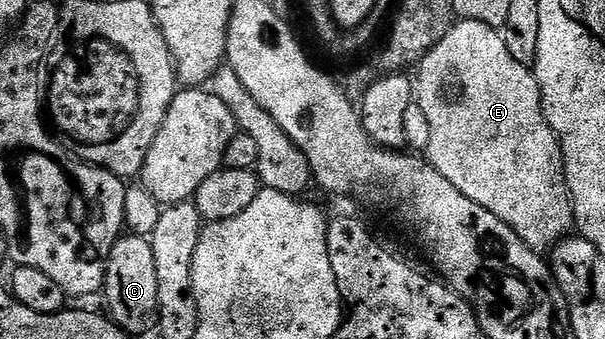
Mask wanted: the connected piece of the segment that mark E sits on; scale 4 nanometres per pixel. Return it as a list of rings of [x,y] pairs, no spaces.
[[[466,19],[456,20],[455,24],[428,53],[423,56],[423,60],[417,66],[419,81],[417,77],[417,103],[425,110],[425,115],[429,119],[429,147],[425,151],[425,160],[432,165],[461,195],[473,199],[473,203],[481,203],[485,211],[493,211],[497,219],[501,219],[519,238],[521,238],[530,249],[536,251],[550,251],[568,236],[576,228],[575,208],[571,202],[571,192],[567,186],[567,176],[563,166],[563,152],[559,146],[559,137],[549,127],[549,123],[543,114],[543,100],[541,99],[541,87],[537,83],[534,72],[528,66],[523,65],[509,51],[505,43],[503,33],[496,26],[486,25],[480,21],[469,21]]]

